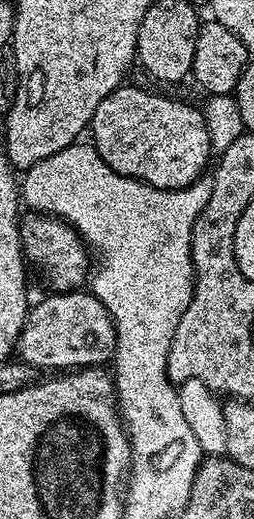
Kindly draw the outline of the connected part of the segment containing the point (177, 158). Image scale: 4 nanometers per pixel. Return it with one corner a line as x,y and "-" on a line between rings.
122,85
114,89
110,95
103,97
103,101
99,101
99,109
95,109
91,142
99,157
103,157
103,161
115,173
129,175
132,179
140,179
142,183
150,183
159,189
186,187
206,174
210,166
209,155
214,154
214,149
207,137
204,110
200,106
192,107
181,99
172,99
169,95
156,95
153,91
129,86

